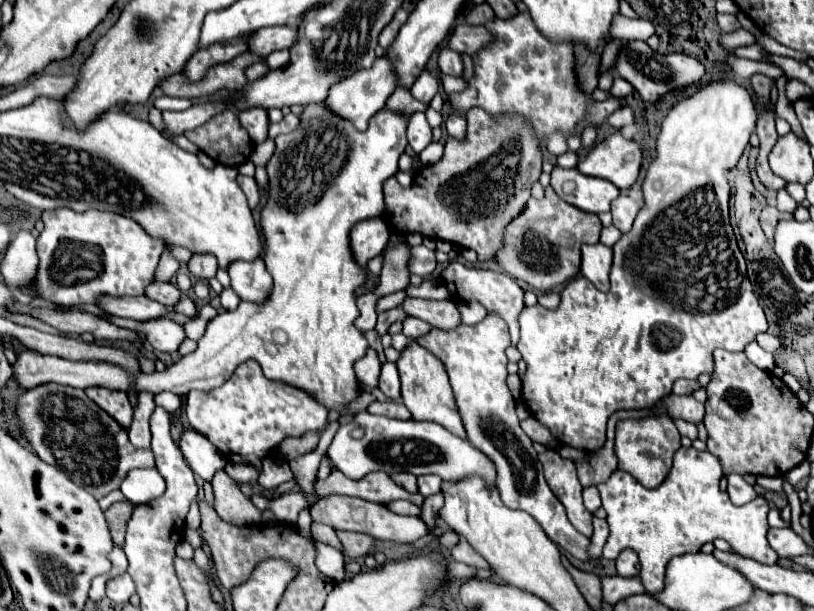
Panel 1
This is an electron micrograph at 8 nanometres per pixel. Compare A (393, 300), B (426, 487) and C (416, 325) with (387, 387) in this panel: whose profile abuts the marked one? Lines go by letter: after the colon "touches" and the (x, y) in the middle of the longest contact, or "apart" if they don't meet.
A: apart
B: apart
C: apart

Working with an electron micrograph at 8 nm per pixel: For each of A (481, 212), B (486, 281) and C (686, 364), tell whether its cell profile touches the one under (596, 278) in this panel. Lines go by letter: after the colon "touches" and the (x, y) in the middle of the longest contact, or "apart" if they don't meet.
A: apart
B: apart
C: touches (609, 276)

